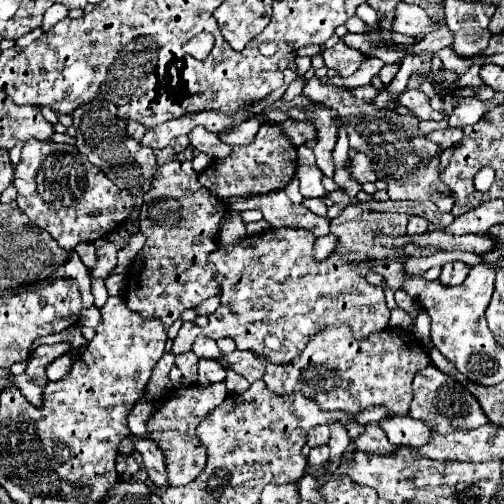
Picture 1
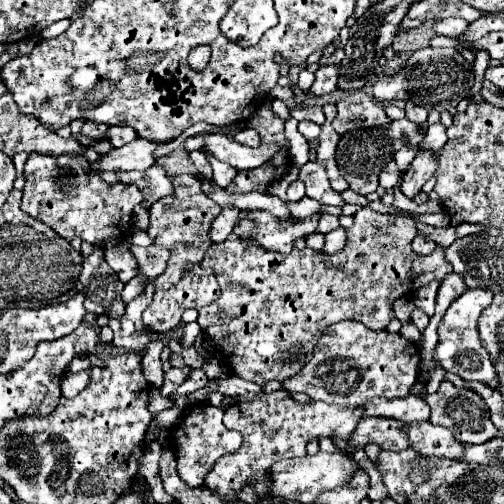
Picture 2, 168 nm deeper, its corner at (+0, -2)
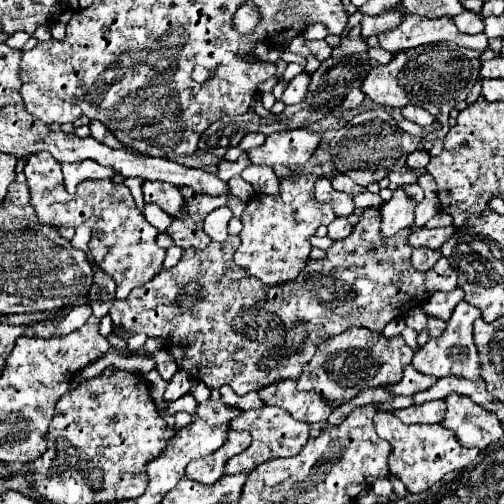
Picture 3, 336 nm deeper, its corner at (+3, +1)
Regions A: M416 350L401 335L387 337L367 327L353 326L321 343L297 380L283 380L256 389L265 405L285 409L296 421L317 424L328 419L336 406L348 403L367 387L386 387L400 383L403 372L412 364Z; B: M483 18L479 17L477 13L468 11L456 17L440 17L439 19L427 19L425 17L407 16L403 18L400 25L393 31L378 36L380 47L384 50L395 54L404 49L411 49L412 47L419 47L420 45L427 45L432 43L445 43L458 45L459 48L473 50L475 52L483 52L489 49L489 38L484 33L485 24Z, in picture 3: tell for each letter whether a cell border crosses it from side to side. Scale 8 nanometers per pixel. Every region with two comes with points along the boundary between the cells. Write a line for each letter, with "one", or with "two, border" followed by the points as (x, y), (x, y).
A: two, border (296, 380), (295, 387), (297, 389), (314, 391), (323, 399), (336, 405)
B: two, border (452, 17), (452, 22), (462, 32), (483, 32)

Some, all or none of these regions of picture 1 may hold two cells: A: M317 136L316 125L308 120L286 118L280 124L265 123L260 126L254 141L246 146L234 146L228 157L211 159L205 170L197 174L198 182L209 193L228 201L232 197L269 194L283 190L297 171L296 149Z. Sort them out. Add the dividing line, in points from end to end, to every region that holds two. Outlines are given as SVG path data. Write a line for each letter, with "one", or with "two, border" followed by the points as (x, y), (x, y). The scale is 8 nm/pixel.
A: two, border (279, 124), (279, 128), (285, 137), (296, 148)

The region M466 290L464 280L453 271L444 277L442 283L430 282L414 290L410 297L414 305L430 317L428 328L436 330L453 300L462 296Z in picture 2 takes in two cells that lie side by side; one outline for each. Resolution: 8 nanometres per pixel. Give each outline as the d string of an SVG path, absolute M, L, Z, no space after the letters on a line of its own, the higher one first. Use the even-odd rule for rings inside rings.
M454 271L444 277L442 283L439 283L435 300L435 313L430 317L428 328L436 330L442 317L444 317L444 313L448 310L448 307L451 307L453 300L462 296L466 290L464 280Z
M433 281L430 284L426 284L420 289L414 290L410 297L414 305L419 309L425 312L428 317L432 317L435 313L435 300L437 296L437 290L439 288L439 282Z

